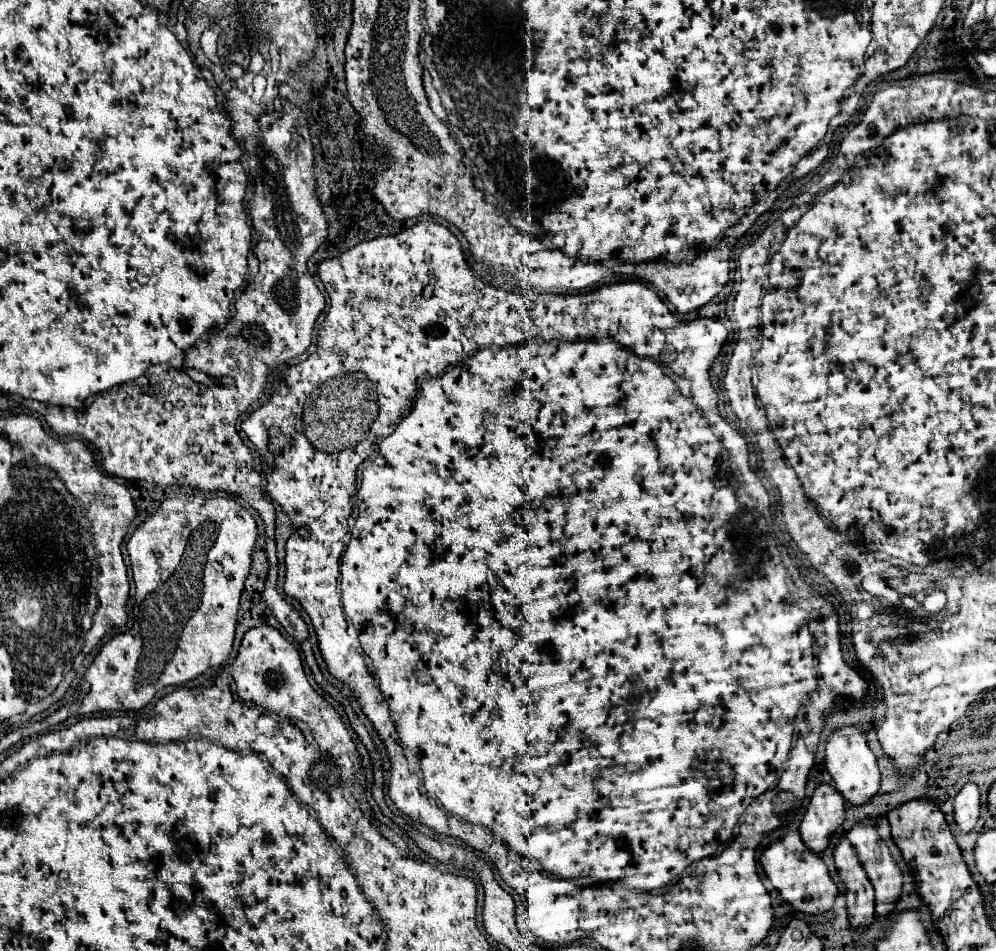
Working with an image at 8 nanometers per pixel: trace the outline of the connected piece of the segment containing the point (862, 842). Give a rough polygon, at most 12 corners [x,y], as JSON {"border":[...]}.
{"border":[[856,822],[856,846],[876,890],[876,916],[894,908],[902,872],[874,824]]}

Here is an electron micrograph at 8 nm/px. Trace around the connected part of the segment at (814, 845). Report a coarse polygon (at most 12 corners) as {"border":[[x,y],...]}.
{"border":[[818,784],[800,822],[804,844],[822,852],[842,822],[844,798]]}

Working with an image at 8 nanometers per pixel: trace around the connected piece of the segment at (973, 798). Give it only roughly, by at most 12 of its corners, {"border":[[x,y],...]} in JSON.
{"border":[[974,782],[954,800],[954,820],[972,832],[980,816],[980,792]]}

